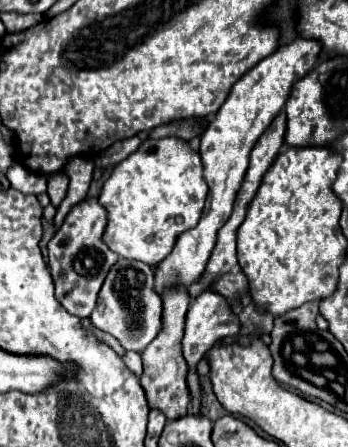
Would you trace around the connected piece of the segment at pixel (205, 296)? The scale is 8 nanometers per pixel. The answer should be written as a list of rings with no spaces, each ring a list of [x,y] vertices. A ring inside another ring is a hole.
[[[212,289],[202,291],[192,301],[192,305],[188,307],[188,313],[186,313],[186,333],[184,333],[184,339],[182,339],[182,351],[184,351],[184,359],[186,359],[188,367],[190,367],[188,387],[190,387],[190,393],[192,393],[192,413],[194,415],[202,415],[202,385],[200,385],[200,375],[196,371],[198,361],[202,359],[202,355],[208,349],[212,349],[212,345],[218,339],[230,337],[230,335],[238,335],[240,331],[242,331],[242,325],[238,323],[238,315],[234,313],[234,309],[226,301],[226,297],[222,297],[218,291],[212,291]]]

